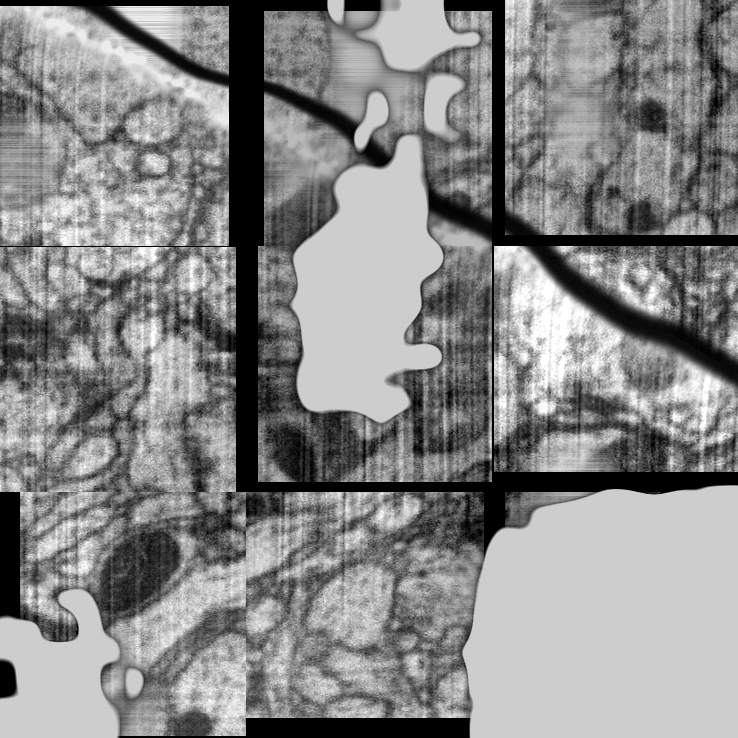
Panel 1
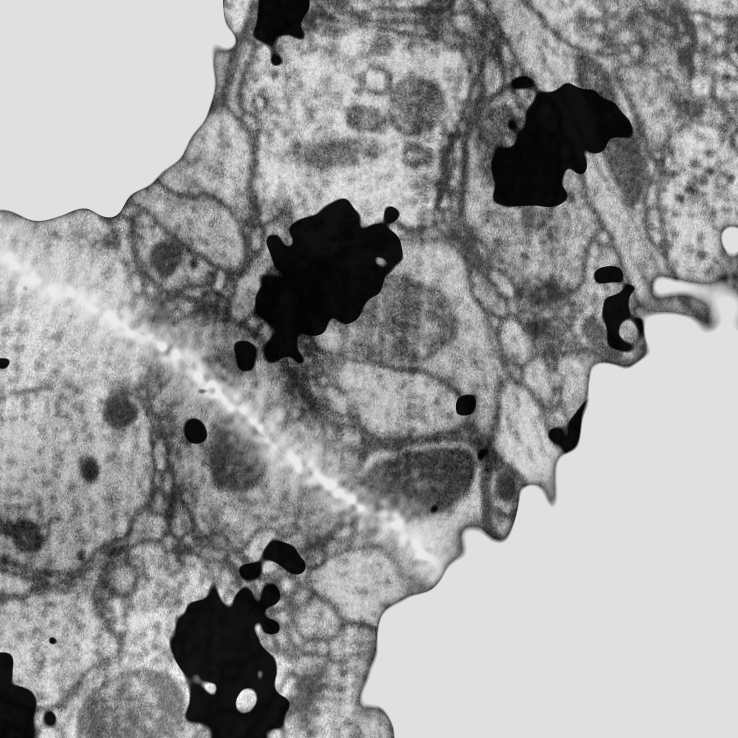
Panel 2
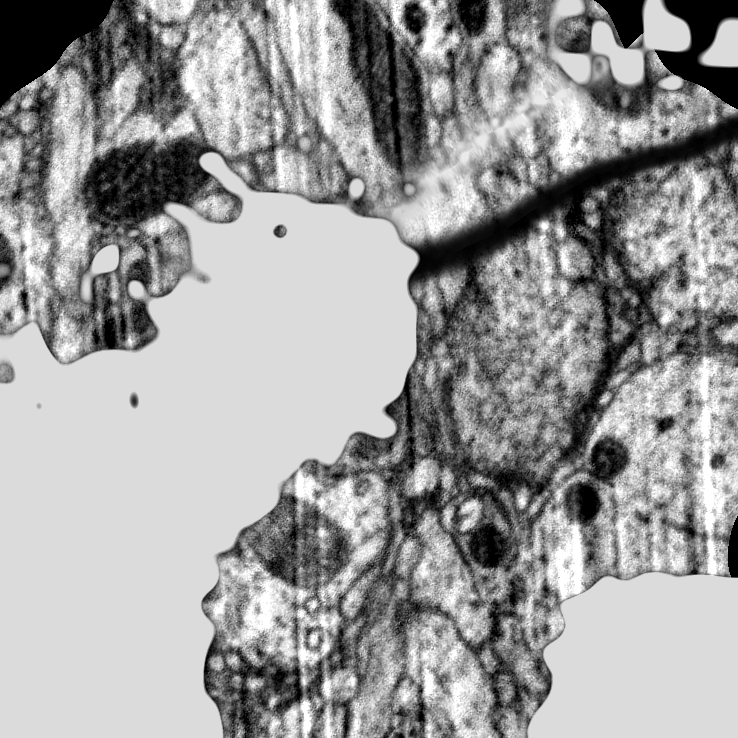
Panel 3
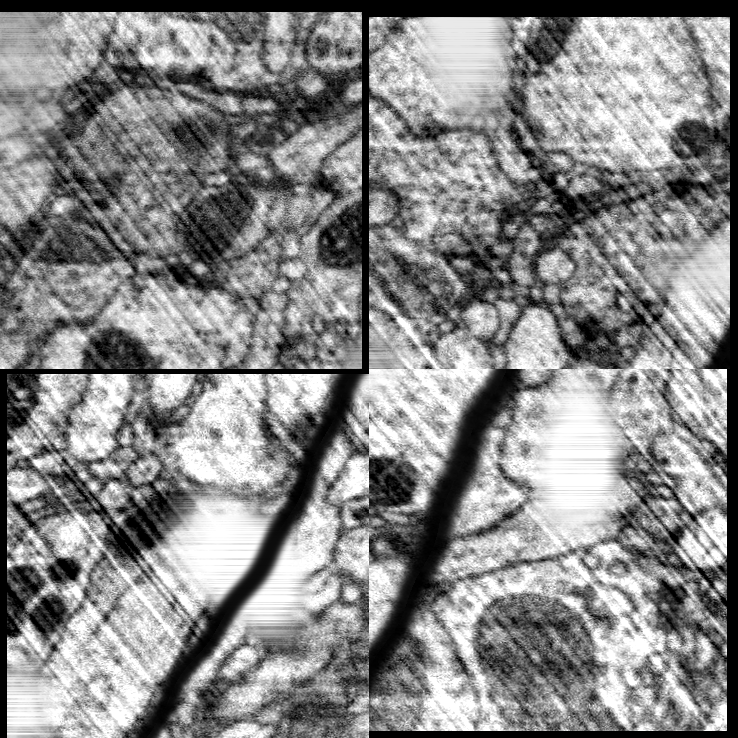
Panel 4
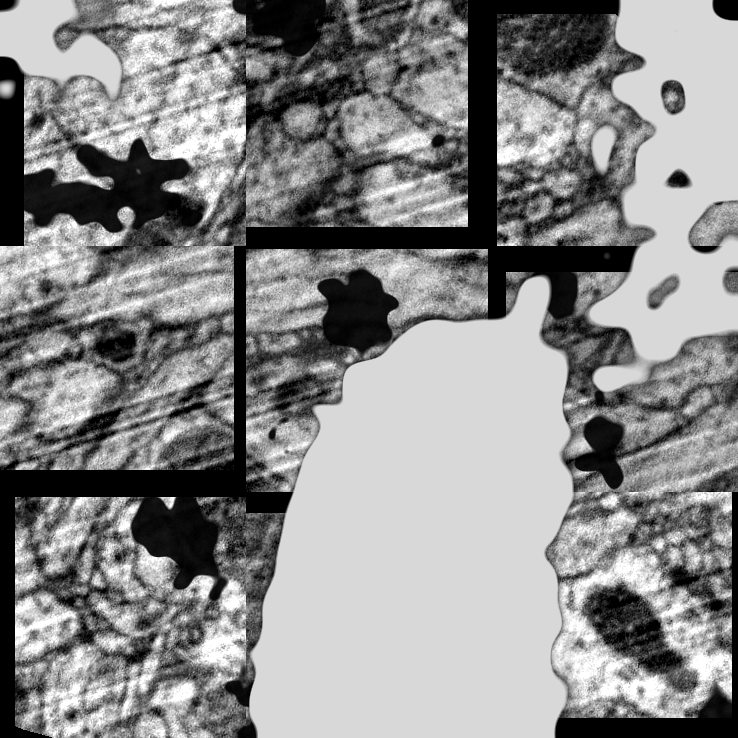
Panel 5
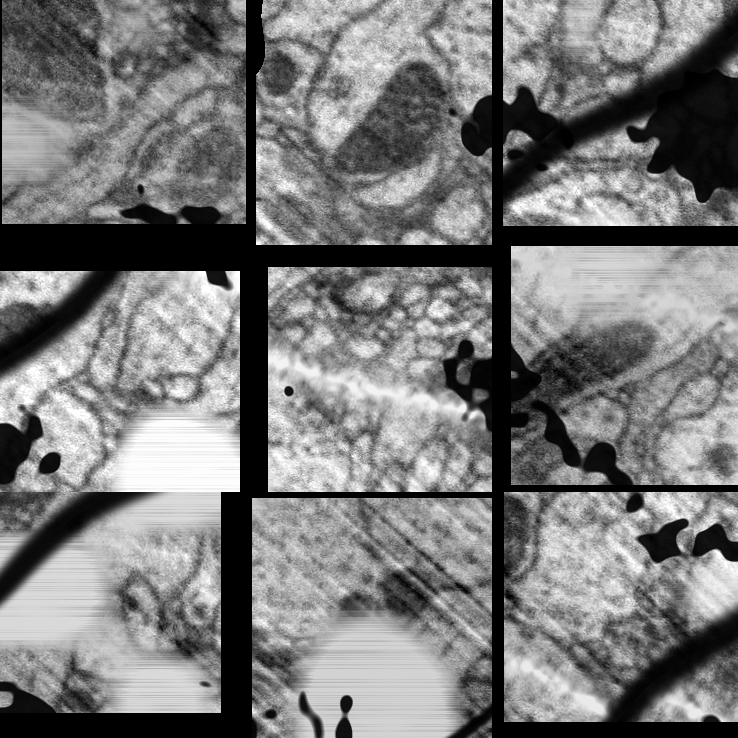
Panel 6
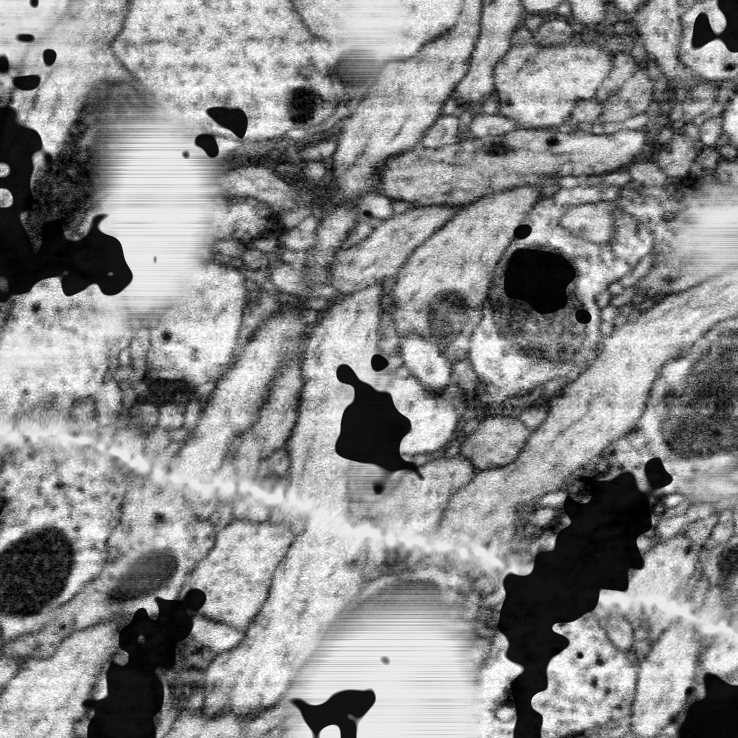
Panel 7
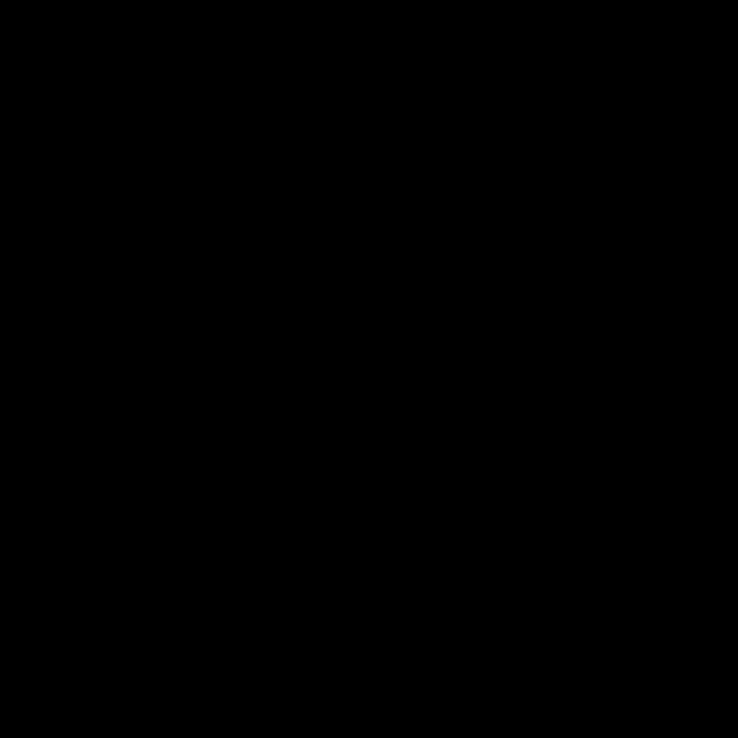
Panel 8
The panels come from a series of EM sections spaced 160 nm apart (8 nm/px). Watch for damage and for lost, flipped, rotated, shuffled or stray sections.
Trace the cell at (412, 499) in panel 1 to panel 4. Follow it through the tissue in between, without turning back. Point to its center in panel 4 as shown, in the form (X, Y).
(44, 115)

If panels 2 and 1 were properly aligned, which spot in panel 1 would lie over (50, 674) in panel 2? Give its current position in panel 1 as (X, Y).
(50, 56)

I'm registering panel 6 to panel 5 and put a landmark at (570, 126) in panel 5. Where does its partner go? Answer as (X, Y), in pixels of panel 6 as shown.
(548, 634)

